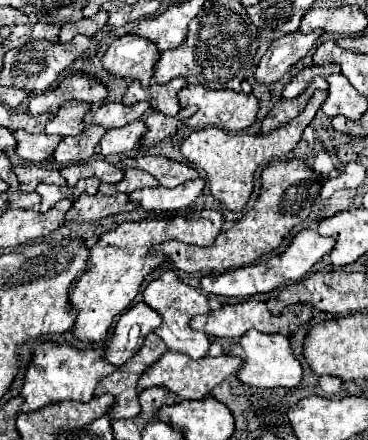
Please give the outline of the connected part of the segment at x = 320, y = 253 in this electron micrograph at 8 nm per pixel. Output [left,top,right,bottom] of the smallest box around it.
[201,230,335,298]

